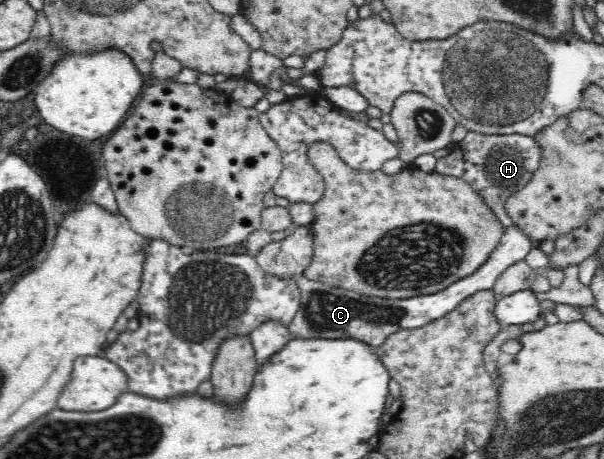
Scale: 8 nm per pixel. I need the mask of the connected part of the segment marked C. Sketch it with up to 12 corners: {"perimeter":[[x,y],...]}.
{"perimeter":[[517,224],[486,263],[434,295],[382,299],[297,279],[303,339],[389,335],[451,313],[535,247]]}

